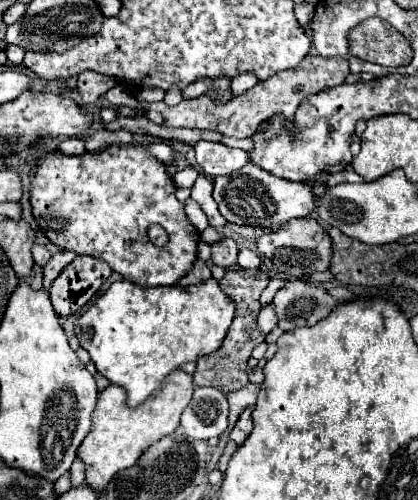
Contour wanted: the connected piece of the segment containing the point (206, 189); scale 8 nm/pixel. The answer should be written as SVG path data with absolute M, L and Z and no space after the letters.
M200 175L198 181L196 181L196 185L192 187L192 199L196 199L200 203L202 211L208 217L208 223L212 227L224 227L226 225L226 219L220 215L218 205L216 205L216 201L212 197L212 179Z

